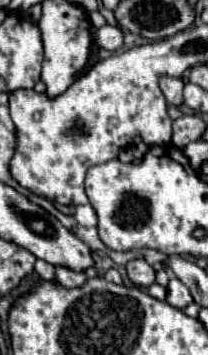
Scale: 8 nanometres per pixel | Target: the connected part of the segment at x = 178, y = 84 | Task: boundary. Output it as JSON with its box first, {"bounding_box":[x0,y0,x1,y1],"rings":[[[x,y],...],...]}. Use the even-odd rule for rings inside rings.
{"bounding_box":[160,75,184,105],"rings":[[[162,75],[160,77],[160,89],[162,89],[168,105],[180,105],[182,103],[182,89],[184,89],[182,79]]]}

